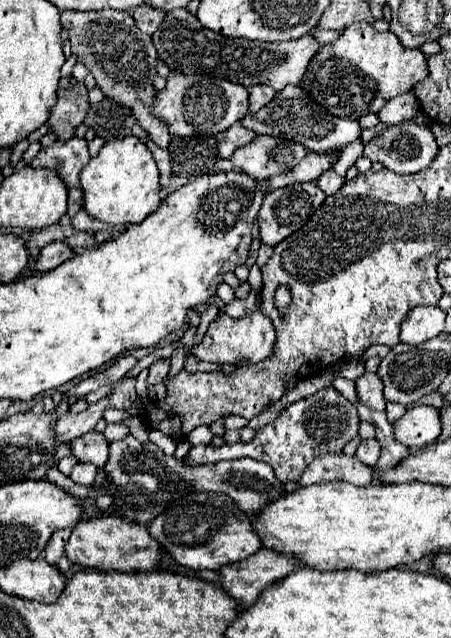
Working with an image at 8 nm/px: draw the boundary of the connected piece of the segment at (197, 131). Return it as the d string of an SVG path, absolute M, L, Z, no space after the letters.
M171 73L167 77L167 89L157 95L153 113L167 121L171 135L217 135L229 129L235 121L245 117L249 111L249 91L233 81L225 79L203 79L201 75Z

